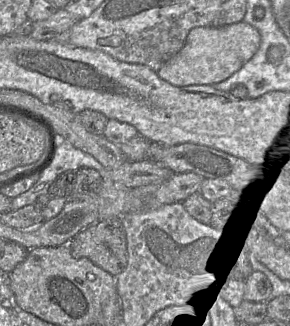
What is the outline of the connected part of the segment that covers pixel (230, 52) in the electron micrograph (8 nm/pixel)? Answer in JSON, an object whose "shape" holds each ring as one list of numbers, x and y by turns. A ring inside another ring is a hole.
{"shape":[[245,20,222,27,196,27,189,31,182,49,164,62,157,73,163,80,179,87,217,84,241,69,256,54,260,43,260,32]]}

